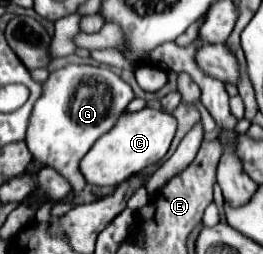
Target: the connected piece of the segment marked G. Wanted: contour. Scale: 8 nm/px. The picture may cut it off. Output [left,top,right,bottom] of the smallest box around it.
[25,65,133,191]

